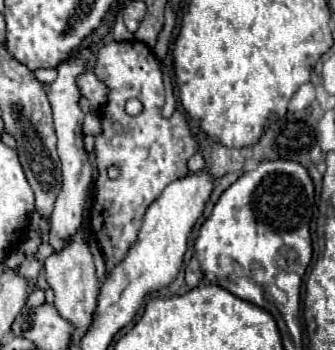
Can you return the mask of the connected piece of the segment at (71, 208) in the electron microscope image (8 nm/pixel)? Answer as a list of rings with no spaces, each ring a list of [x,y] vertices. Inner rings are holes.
[[[84,48],[78,52],[76,58],[62,62],[58,66],[58,78],[48,90],[48,100],[50,100],[50,106],[54,112],[54,124],[56,124],[56,136],[58,136],[58,156],[62,162],[62,188],[60,188],[60,194],[54,202],[54,212],[50,218],[52,228],[54,228],[54,236],[50,236],[52,248],[58,248],[58,244],[62,244],[62,236],[70,236],[70,232],[78,230],[78,224],[82,222],[82,216],[86,210],[88,186],[92,182],[92,172],[94,172],[88,152],[84,150],[84,134],[82,134],[84,112],[80,108],[82,92],[76,84],[76,78],[80,74],[84,74],[84,70],[90,62],[90,56],[92,56],[92,50]]]

